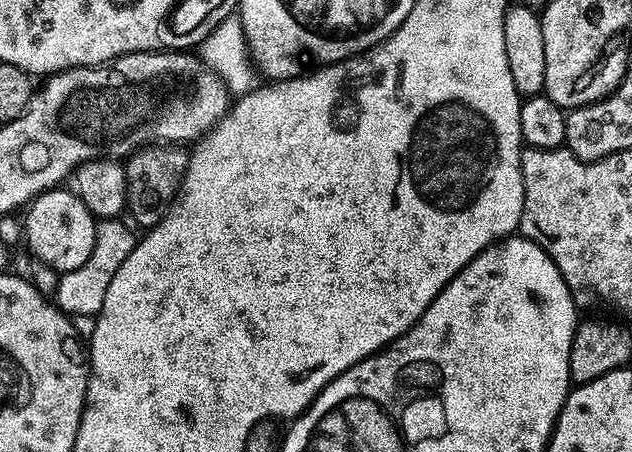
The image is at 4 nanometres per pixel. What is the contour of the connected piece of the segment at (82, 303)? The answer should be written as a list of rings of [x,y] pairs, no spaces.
[[[119,218],[100,219],[95,226],[93,252],[89,254],[89,258],[85,258],[85,262],[82,266],[77,266],[77,270],[69,270],[60,275],[59,285],[53,294],[54,303],[59,311],[67,313],[72,318],[98,316],[101,302],[105,302],[105,290],[109,290],[109,282],[113,282],[113,274],[117,274],[121,262],[129,258],[137,239],[136,233],[131,233],[132,225],[122,224],[121,221]]]

